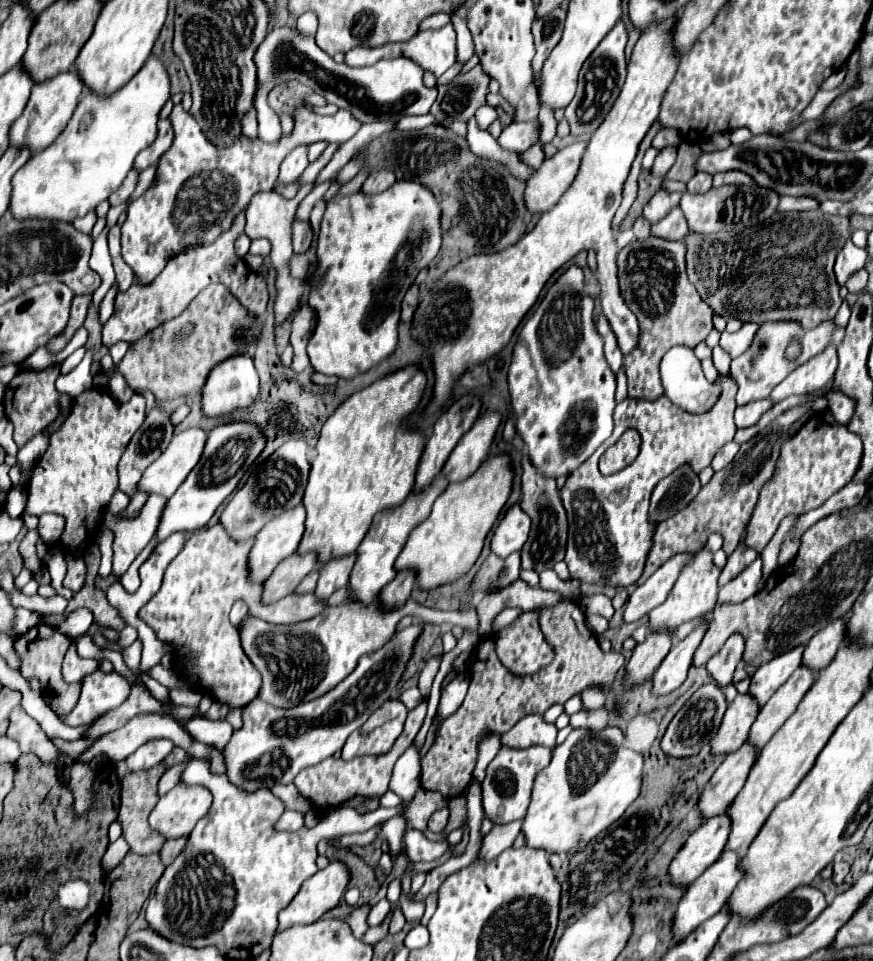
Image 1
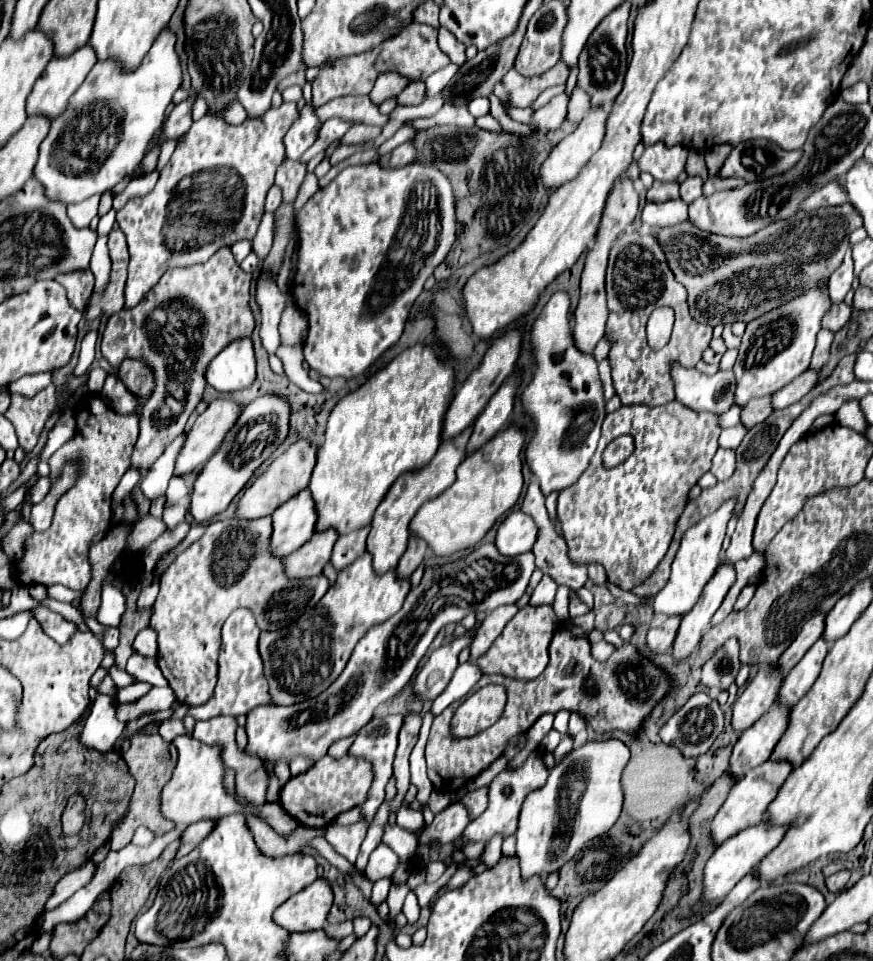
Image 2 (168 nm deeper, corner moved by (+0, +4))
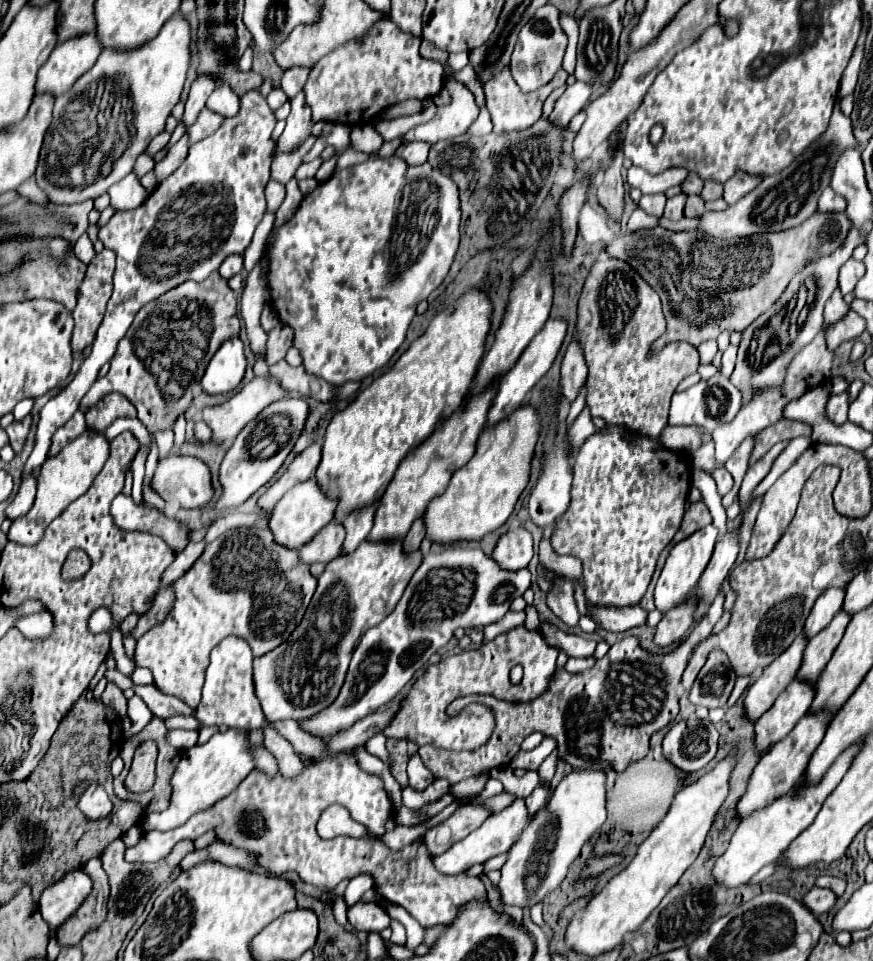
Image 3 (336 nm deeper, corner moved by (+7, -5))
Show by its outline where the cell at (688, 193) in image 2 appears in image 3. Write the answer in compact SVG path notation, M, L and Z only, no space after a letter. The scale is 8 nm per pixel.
M678 194L678 196L670 198L670 200L666 202L666 208L664 208L664 218L668 218L668 220L674 220L674 222L678 222L678 220L682 218L684 202L686 202L686 196L684 196L684 194Z

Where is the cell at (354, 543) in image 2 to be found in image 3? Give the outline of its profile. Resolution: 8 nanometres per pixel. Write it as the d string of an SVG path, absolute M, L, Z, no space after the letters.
M376 504L366 506L366 508L358 508L352 510L346 520L342 522L346 528L346 540L344 540L344 548L346 552L352 552L362 540L366 540L366 536L372 530L372 522L374 522L374 514L376 514Z

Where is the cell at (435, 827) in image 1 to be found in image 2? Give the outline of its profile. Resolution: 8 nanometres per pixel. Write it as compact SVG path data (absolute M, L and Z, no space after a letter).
M451 803L441 813L437 813L433 823L423 831L423 841L427 843L429 839L437 839L441 843L451 843L463 833L467 823L469 823L469 817L467 817L465 805Z

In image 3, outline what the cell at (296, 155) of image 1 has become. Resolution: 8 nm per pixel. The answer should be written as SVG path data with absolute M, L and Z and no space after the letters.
M300 90L290 100L290 104L292 104L292 110L290 110L290 116L286 118L284 134L276 142L276 152L278 154L296 150L310 136L310 130L312 130L312 120L310 120L312 112L310 112L310 108L304 102L304 92Z

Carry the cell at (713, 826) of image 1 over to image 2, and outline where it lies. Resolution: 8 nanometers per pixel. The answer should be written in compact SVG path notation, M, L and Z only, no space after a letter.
M765 761L763 765L759 765L757 769L751 769L749 775L741 777L727 801L721 805L721 811L717 811L717 815L713 817L713 823L711 823L711 835L713 835L713 843L721 843L725 839L729 839L731 835L735 835L737 831L749 827L749 825L757 825L765 819L765 811L767 811L767 805L775 799L779 787L783 785L783 781L787 779L787 775L791 773L791 765L787 763L771 763L771 761Z

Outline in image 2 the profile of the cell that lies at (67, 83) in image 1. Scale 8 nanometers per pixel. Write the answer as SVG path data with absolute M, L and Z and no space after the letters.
M85 45L81 49L77 49L73 55L69 57L53 57L49 61L49 65L45 67L43 75L35 81L31 95L27 97L27 115L43 115L47 119L57 119L57 115L61 115L61 111L65 111L69 97L79 89L79 85L85 81L87 73L91 71L91 67L97 63L95 51Z

